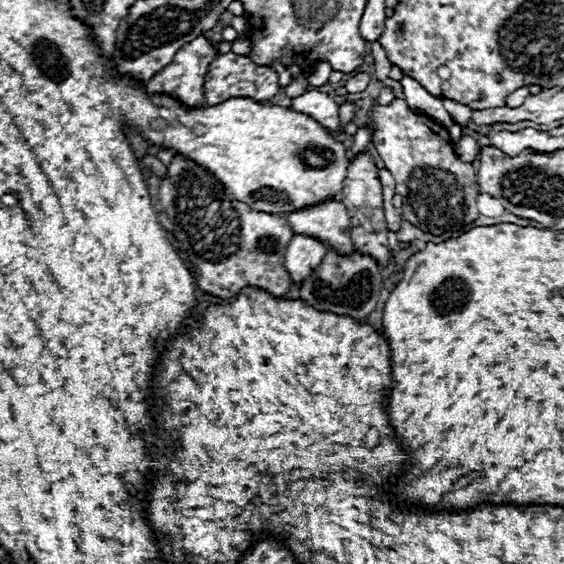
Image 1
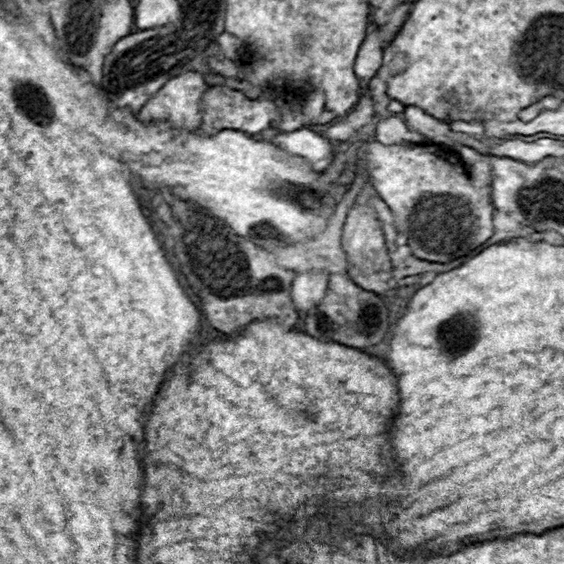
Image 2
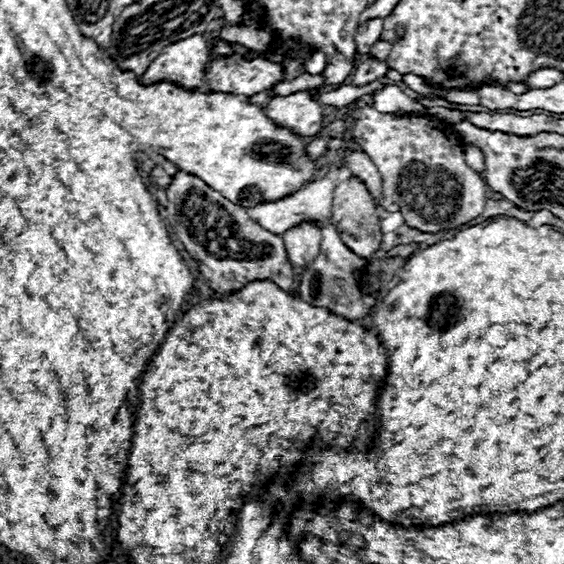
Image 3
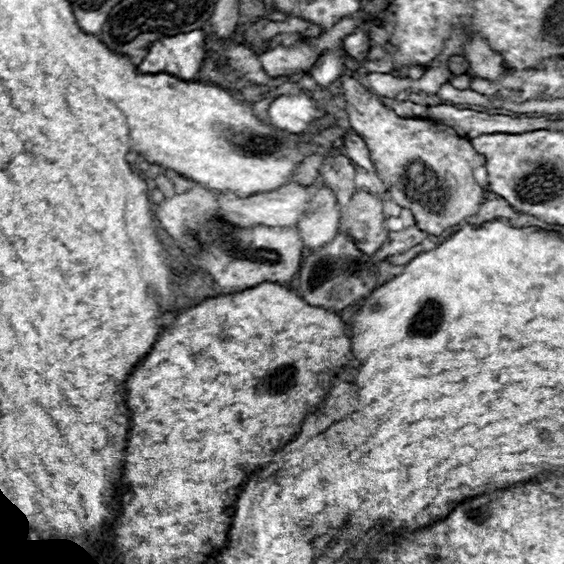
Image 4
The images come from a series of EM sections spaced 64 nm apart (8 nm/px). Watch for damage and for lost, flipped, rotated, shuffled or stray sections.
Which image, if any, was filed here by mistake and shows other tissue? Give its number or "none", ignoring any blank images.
none

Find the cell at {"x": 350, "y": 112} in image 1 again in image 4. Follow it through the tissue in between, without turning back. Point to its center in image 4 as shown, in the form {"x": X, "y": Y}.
{"x": 309, "y": 171}

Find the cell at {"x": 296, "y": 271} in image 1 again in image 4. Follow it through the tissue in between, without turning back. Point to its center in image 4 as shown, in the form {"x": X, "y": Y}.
{"x": 321, "y": 223}

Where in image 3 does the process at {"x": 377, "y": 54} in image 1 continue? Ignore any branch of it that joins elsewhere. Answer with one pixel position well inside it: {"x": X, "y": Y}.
{"x": 380, "y": 50}

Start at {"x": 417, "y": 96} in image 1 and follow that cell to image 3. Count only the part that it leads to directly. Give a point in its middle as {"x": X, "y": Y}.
{"x": 412, "y": 81}

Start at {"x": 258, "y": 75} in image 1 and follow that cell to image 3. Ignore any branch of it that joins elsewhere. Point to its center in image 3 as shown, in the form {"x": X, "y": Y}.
{"x": 233, "y": 75}

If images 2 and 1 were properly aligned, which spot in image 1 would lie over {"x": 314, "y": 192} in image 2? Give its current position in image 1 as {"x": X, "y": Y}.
{"x": 317, "y": 149}

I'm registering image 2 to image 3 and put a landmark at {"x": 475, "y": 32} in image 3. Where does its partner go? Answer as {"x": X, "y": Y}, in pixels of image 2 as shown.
{"x": 478, "y": 60}

